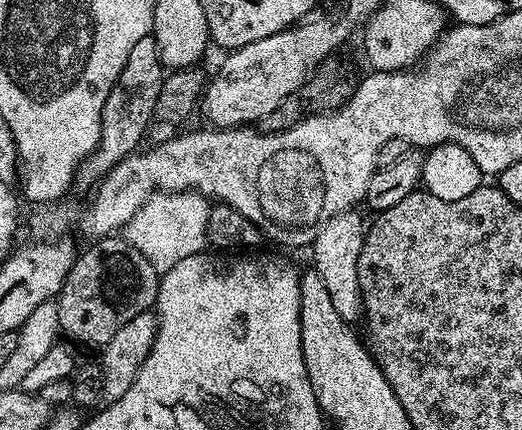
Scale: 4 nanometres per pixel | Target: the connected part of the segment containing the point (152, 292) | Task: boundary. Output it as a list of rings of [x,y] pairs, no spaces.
[[[109,236],[91,245],[70,268],[56,307],[65,339],[73,338],[68,340],[102,348],[127,322],[134,320],[134,316],[142,316],[142,312],[155,307],[161,275],[123,236]]]

